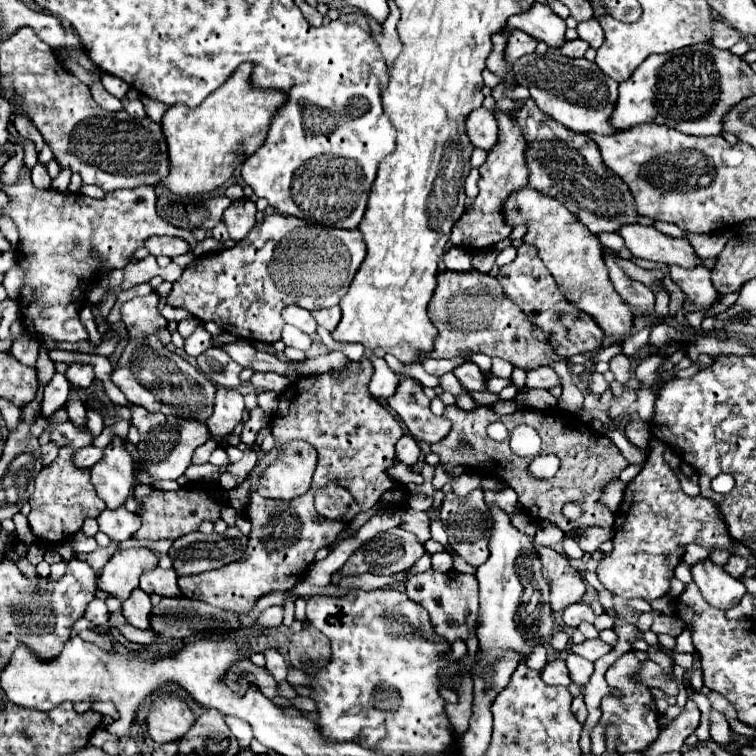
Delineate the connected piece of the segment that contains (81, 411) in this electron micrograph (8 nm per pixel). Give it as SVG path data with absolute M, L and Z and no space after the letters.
M71 387L71 395L69 401L65 405L69 419L77 425L77 427L85 427L87 425L87 415L85 415L85 405L77 399L77 387Z

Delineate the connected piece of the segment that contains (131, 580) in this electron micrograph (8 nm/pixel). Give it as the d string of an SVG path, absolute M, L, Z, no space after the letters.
M145 547L117 551L111 557L111 561L103 567L101 577L97 579L97 587L125 601L131 595L131 591L139 587L141 573L151 571L157 565L159 557Z

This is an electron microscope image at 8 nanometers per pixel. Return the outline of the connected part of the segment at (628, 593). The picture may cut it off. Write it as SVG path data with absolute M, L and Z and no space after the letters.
M657 439L651 443L653 449L659 449L659 453L649 453L643 471L627 483L627 493L623 495L623 503L615 513L617 519L611 539L613 551L605 553L595 571L603 587L613 595L623 599L643 599L647 603L661 599L671 591L673 571L681 563L689 543L701 545L707 551L723 549L727 553L733 553L735 545L717 503L701 495L685 495L677 475L663 461L663 451L667 447Z

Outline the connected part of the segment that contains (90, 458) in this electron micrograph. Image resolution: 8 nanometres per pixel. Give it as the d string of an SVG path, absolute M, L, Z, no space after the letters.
M83 447L81 451L75 453L73 457L73 463L77 467L93 467L103 455L103 449L97 449L97 447Z

